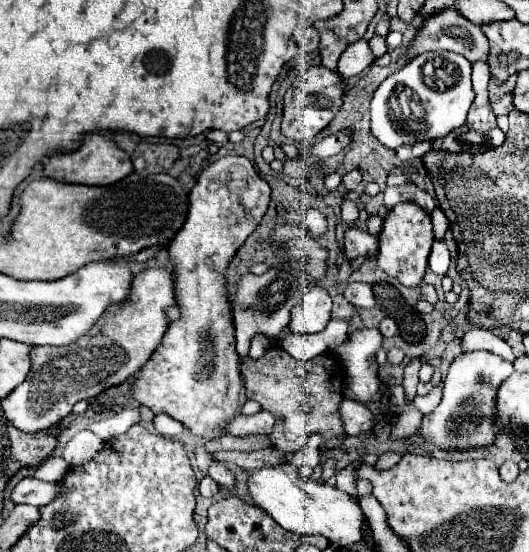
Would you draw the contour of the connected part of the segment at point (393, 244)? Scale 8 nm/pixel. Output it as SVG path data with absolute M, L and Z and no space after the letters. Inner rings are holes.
M399 203L393 207L387 217L383 231L379 235L379 253L377 265L391 277L399 279L407 287L415 287L427 269L427 257L433 245L433 225L431 217L415 203Z

